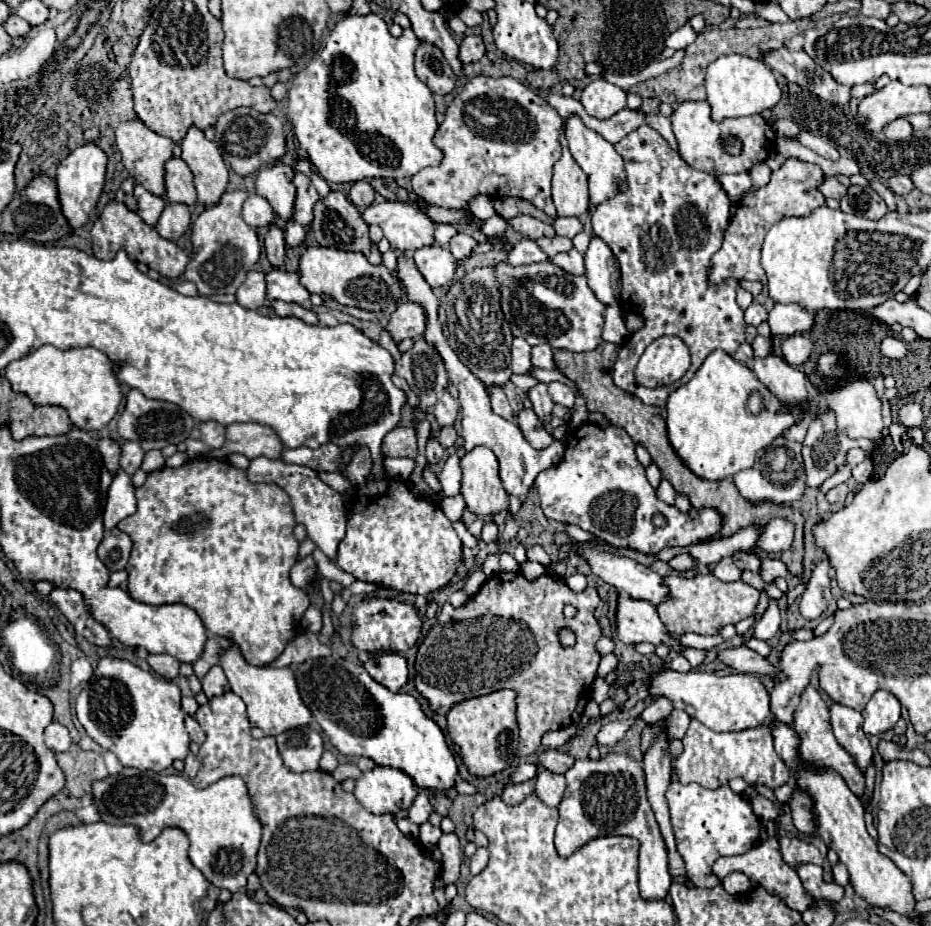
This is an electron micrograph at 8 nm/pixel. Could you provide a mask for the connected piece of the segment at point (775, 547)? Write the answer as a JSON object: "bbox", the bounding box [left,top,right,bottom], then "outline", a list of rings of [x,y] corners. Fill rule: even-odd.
{"bbox":[758,519,794,551],"outline":[[[772,519],[758,541],[764,551],[786,551],[794,539],[794,525],[786,519]]]}

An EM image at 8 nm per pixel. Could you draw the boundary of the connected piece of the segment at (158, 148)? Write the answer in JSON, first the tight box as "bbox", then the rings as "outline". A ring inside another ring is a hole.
{"bbox":[116,119,174,197],"outline":[[[140,119],[134,121],[126,121],[116,129],[116,147],[122,153],[122,163],[126,167],[126,171],[130,173],[130,177],[144,185],[150,193],[158,195],[158,197],[166,197],[166,187],[164,187],[164,163],[172,157],[172,149],[174,143],[168,137],[160,137],[154,131],[150,131]]]}

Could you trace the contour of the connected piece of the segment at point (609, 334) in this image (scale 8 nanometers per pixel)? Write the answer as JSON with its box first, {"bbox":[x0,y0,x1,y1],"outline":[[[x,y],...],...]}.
{"bbox":[602,305,630,345],"outline":[[[616,305],[616,307],[608,307],[608,309],[606,309],[606,323],[604,323],[602,339],[622,345],[628,337],[630,337],[630,331],[628,331],[626,325],[624,325],[622,309],[620,309],[618,305]]]}

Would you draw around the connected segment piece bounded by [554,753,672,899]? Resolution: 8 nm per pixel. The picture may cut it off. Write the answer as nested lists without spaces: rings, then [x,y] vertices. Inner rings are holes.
[[[612,753],[604,759],[576,761],[566,773],[566,791],[558,805],[560,817],[556,825],[556,851],[568,857],[582,845],[604,835],[626,835],[640,841],[640,893],[644,899],[666,899],[672,885],[666,847],[646,799],[646,775],[642,761],[622,753]]]

